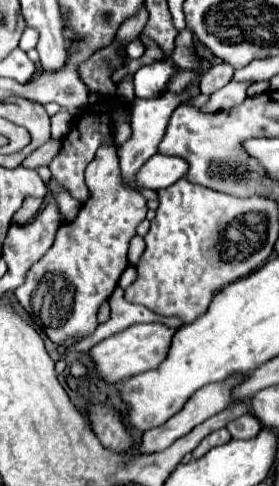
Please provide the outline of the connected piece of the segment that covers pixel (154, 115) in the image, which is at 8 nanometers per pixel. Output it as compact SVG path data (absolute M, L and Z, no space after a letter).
M195 79L195 81L193 81L185 91L181 91L181 93L165 93L165 95L161 95L159 99L139 99L139 97L137 97L137 99L131 103L131 129L133 129L133 135L131 135L131 139L129 139L127 143L123 143L123 145L117 147L117 155L119 155L119 161L121 161L121 177L123 177L123 185L125 185L125 187L143 193L145 199L157 199L157 192L151 191L151 189L135 187L135 183L133 183L135 173L139 171L139 163L145 163L151 155L157 153L157 147L159 147L159 143L161 143L163 135L165 135L165 129L167 129L167 123L169 123L169 119L171 119L171 113L173 113L179 105L195 99L199 93L201 93L201 91L199 91L199 81Z

